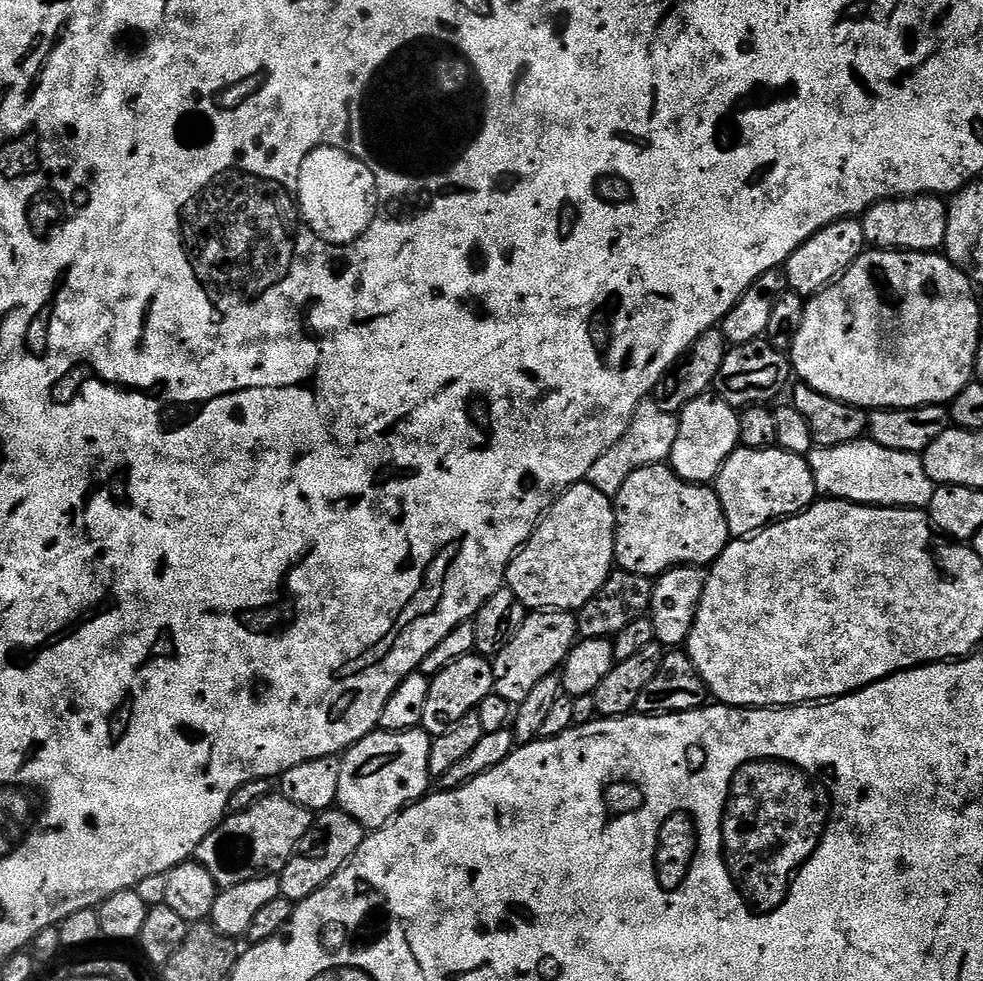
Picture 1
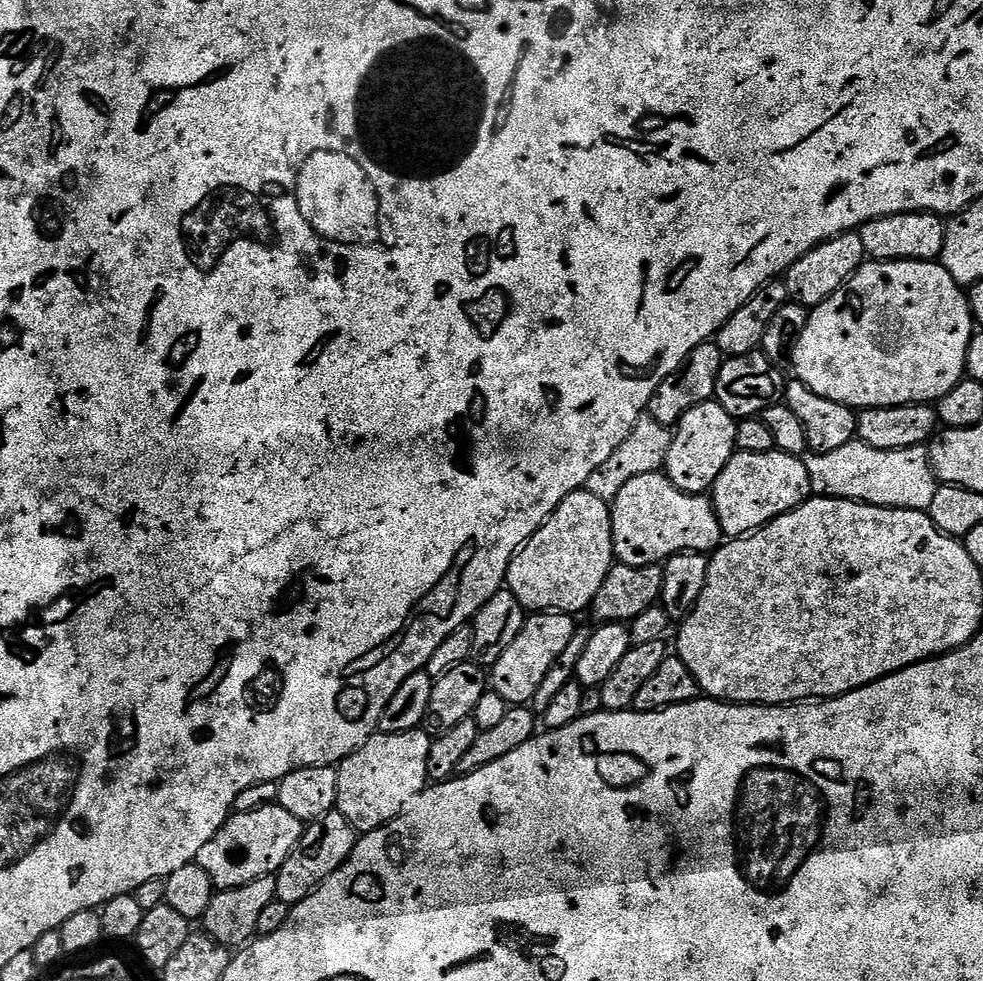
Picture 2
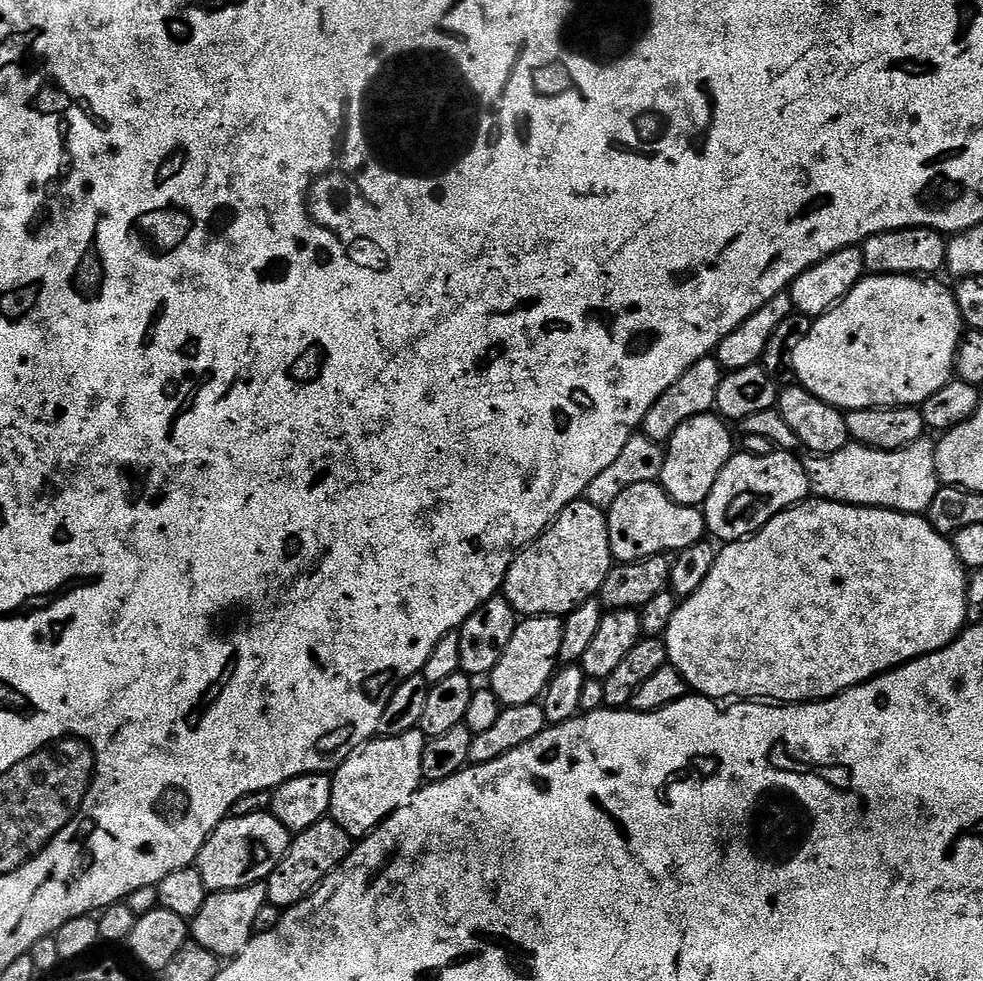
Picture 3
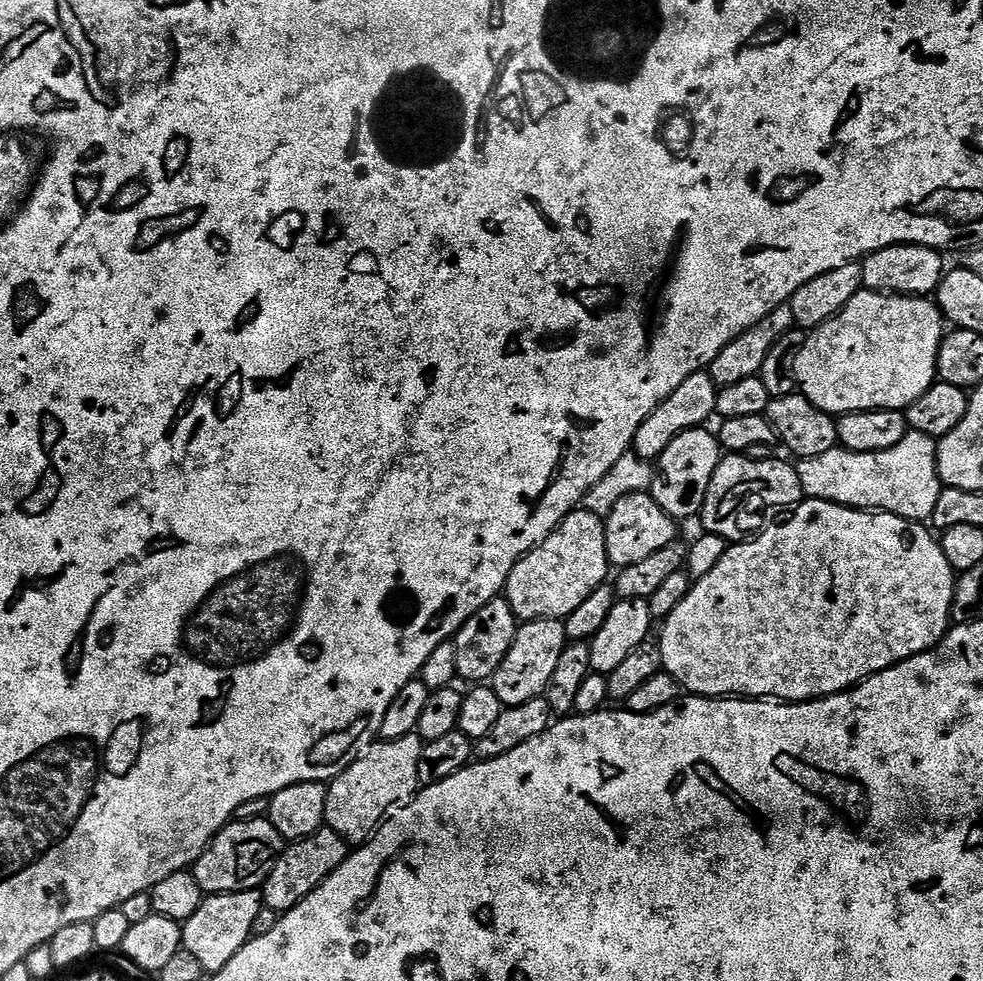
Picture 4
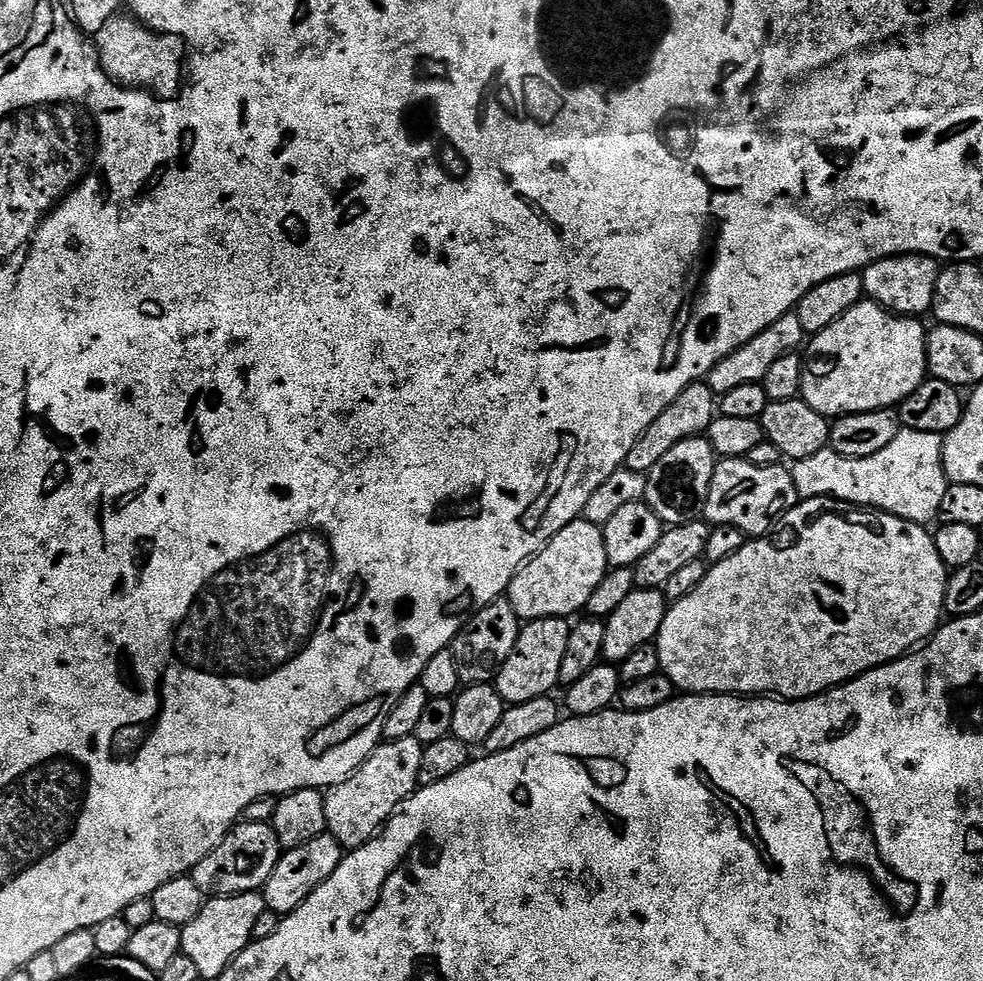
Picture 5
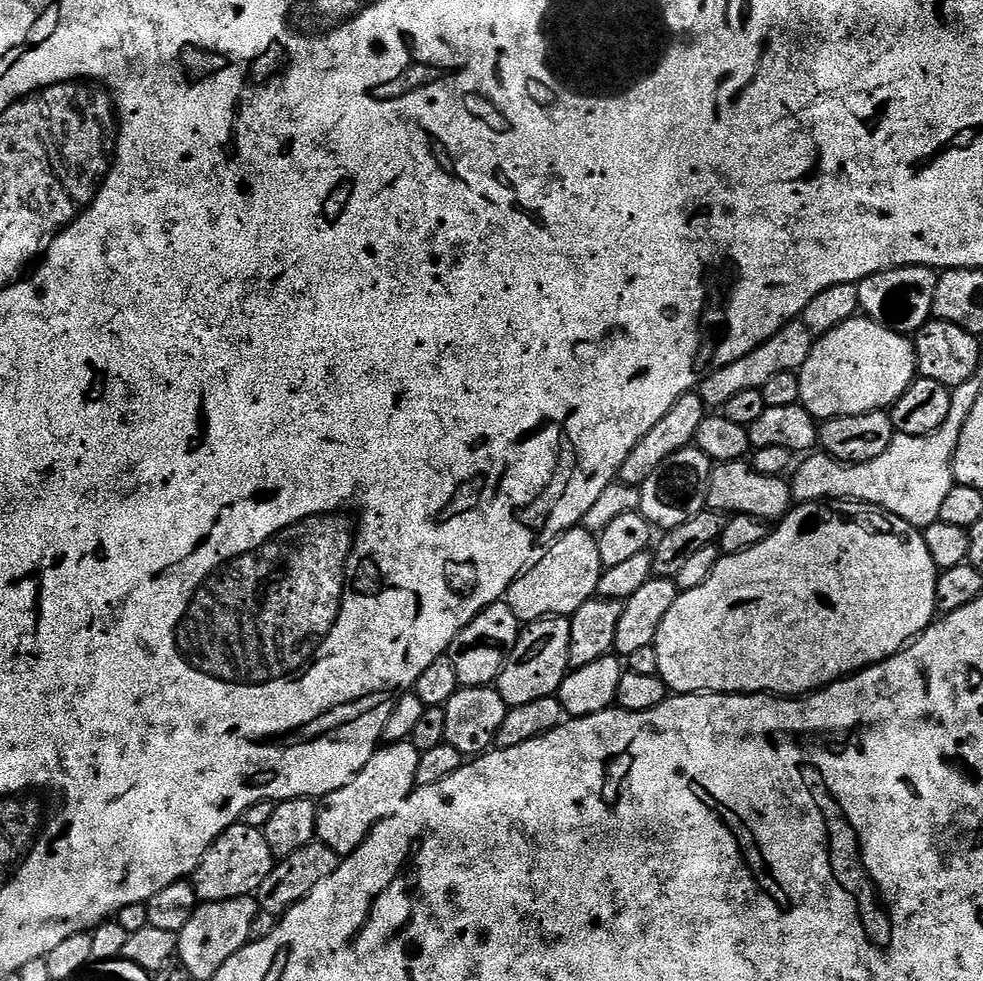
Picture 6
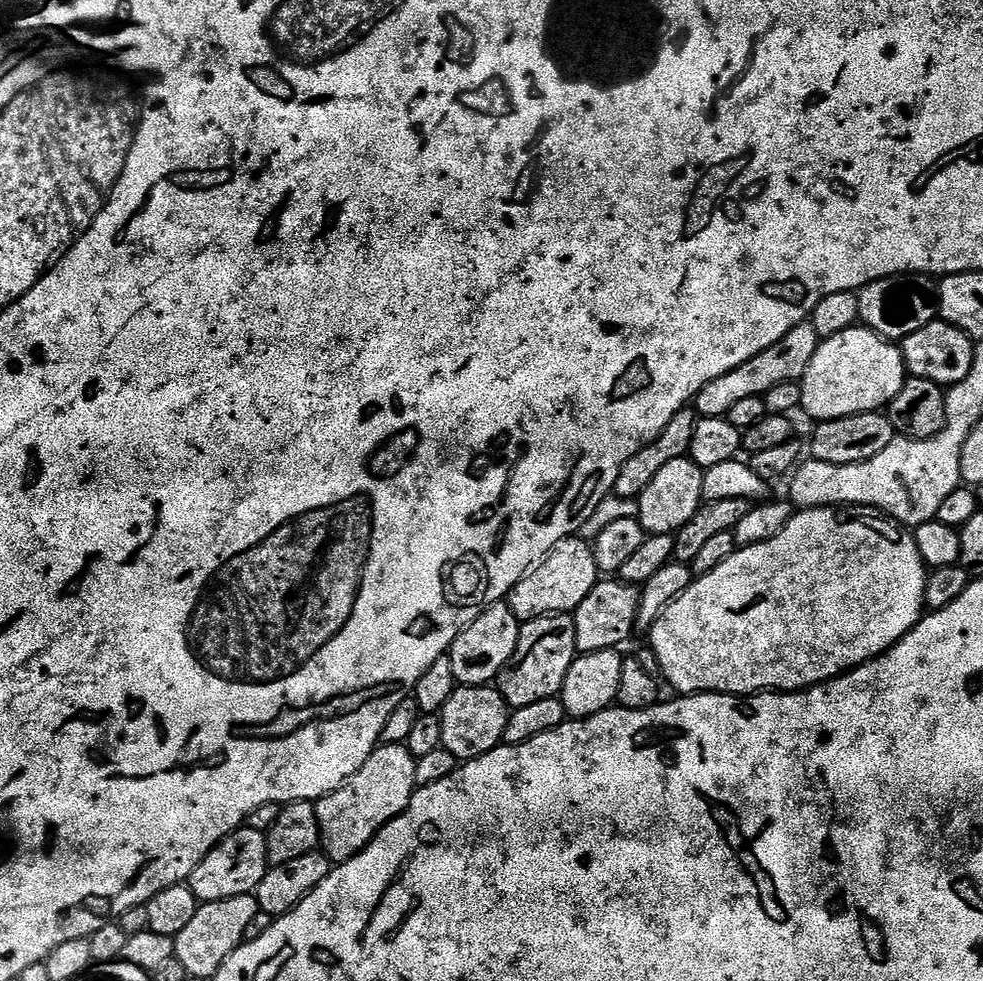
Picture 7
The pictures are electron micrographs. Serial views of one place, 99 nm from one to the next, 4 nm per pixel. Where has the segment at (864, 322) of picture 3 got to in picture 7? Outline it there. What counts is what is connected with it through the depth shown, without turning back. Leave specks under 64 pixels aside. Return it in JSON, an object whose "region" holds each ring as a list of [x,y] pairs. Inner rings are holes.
{"region":[[[863,326],[842,330],[842,334],[834,334],[834,338],[821,340],[814,358],[810,358],[804,379],[799,381],[802,390],[800,408],[806,415],[813,416],[816,422],[837,420],[863,412],[878,412],[894,399],[898,390],[902,390],[905,379],[904,356],[893,341]]]}

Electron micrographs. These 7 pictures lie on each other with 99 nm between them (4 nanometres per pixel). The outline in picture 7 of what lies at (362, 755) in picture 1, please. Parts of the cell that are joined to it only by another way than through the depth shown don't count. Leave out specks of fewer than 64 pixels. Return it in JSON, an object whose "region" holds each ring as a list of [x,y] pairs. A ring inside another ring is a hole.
{"region":[[[381,743],[370,754],[370,758],[366,758],[358,774],[351,776],[341,788],[334,790],[329,796],[315,801],[320,827],[320,848],[333,865],[344,864],[357,856],[380,833],[384,824],[389,824],[395,816],[404,813],[417,790],[416,762],[416,757],[410,754],[410,750],[404,744]]]}

